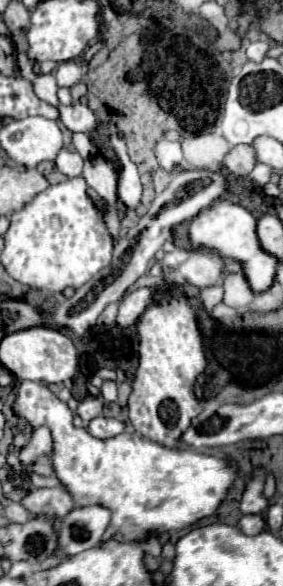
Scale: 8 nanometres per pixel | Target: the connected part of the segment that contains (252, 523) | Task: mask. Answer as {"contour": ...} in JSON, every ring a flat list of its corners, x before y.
{"contour":[[242,515,242,519,238,521,238,527,246,535,258,535,264,531,264,519,260,515]]}

